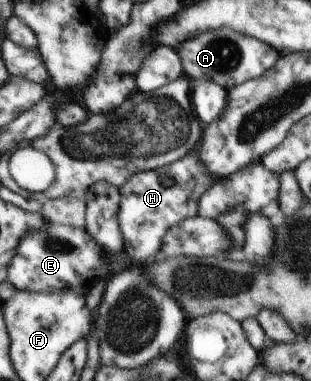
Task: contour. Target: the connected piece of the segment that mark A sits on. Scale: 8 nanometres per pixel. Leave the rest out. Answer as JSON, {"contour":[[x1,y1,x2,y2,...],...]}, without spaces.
{"contour":[[228,27,196,33,188,40,183,40,176,52,181,58,184,75,192,82,208,79,227,90,262,76,278,60,278,52,272,46]]}

